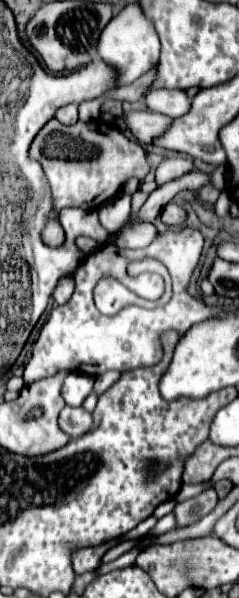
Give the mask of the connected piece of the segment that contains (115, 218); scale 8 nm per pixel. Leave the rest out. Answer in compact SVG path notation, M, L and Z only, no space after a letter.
M127 193L113 197L99 209L99 219L105 229L119 229L119 225L123 225L129 219L129 215L131 215L131 195Z

